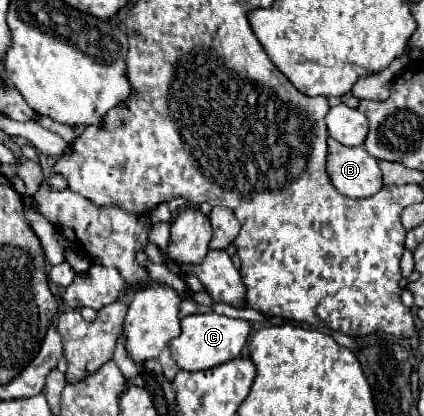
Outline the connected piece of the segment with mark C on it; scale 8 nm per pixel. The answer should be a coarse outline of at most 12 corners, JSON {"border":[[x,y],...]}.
{"border":[[216,312],[182,318],[170,342],[182,370],[238,358],[248,320]]}

